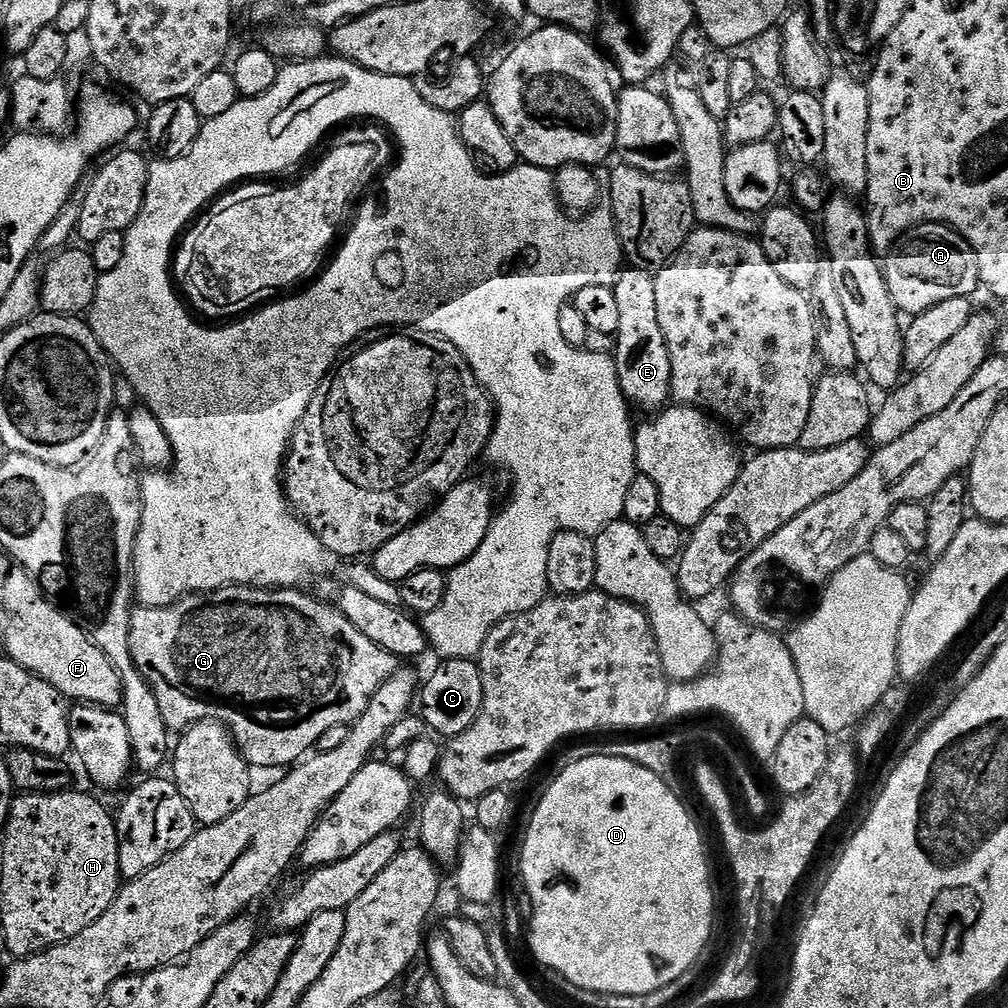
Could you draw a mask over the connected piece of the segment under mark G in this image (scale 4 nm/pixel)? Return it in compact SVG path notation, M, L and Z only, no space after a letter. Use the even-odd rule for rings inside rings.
M233 586L219 588L216 592L201 592L175 600L161 608L133 607L130 618L130 652L136 669L140 671L144 680L154 690L158 698L158 706L162 709L162 718L166 722L169 733L180 734L195 724L215 722L223 724L232 733L237 748L244 761L253 769L280 768L287 769L297 762L303 761L315 749L318 738L326 734L334 726L353 725L370 706L370 698L378 694L378 690L393 674L398 671L397 657L391 656L382 646L374 646L370 638L366 638L358 626L354 626L345 618L341 611L332 604L323 604L312 596L307 596L307 591L281 588L269 590L267 588L249 588L247 586Z

